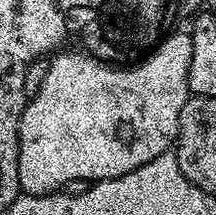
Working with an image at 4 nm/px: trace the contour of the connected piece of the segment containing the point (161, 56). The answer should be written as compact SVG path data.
M185 31L183 33L171 33L158 44L152 53L148 54L144 59L130 64L128 67L114 67L112 64L90 57L88 52L85 51L81 51L81 53L65 53L66 51L61 51L49 61L47 79L43 79L43 87L39 87L36 95L26 100L25 110L19 123L19 183L21 184L21 193L43 195L44 193L56 193L64 190L66 187L72 186L69 185L72 181L92 183L115 179L119 175L127 175L127 171L135 171L135 167L143 167L143 163L151 163L151 159L168 153L174 148L179 129L179 111L183 111L183 107L189 102L191 96L189 92L191 39L189 33Z

